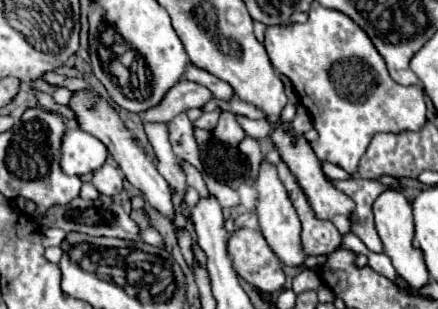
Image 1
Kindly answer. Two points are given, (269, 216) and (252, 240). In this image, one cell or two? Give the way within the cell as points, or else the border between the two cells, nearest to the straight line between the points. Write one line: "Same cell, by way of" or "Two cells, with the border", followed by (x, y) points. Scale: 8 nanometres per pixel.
Two cells, with the border (260, 230), (264, 238), (266, 238), (268, 246), (280, 258), (283, 265)

